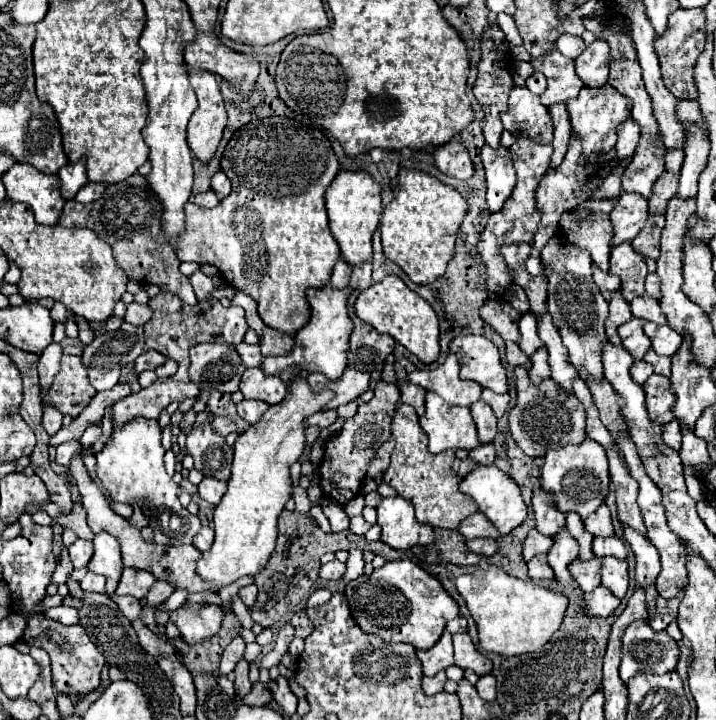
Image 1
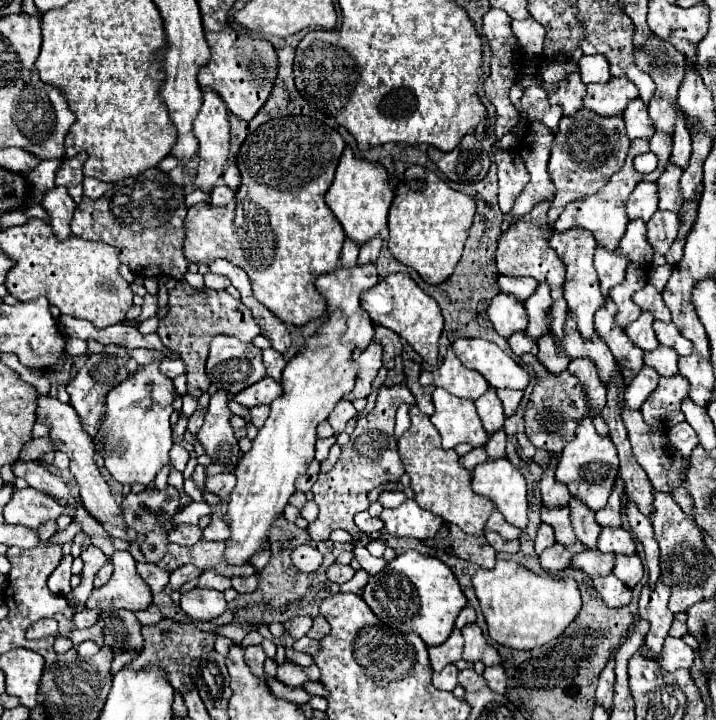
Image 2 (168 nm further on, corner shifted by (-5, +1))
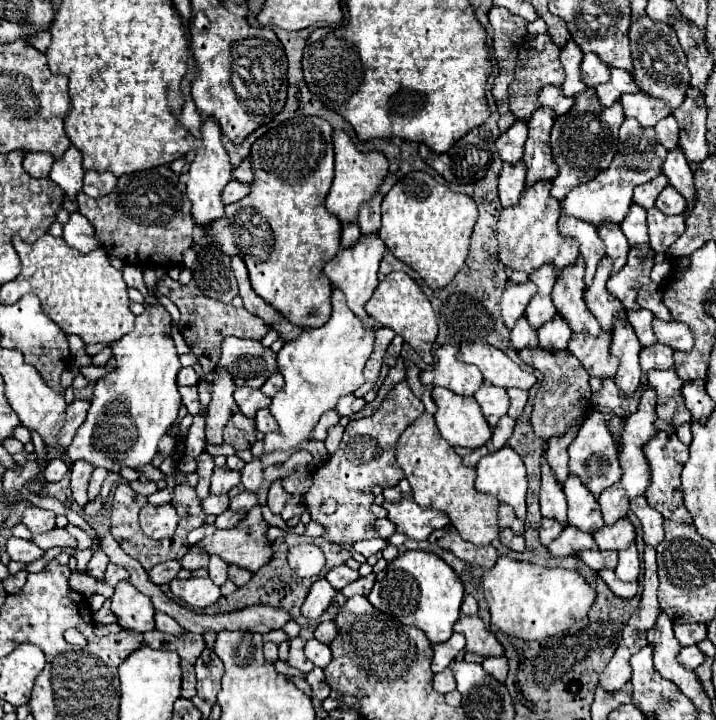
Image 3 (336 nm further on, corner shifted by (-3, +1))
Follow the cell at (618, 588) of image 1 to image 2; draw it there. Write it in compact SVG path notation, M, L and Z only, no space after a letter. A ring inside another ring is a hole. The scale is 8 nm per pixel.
M617 554L617 556L615 556L613 574L615 574L627 588L635 588L635 584L643 578L643 564L641 564L641 560L639 560L637 554L631 554L631 556Z

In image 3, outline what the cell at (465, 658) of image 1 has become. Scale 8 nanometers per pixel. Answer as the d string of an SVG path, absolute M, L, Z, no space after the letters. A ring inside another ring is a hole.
M461 616L455 622L455 630L465 634L467 652L477 652L483 656L503 656L503 646L479 616Z

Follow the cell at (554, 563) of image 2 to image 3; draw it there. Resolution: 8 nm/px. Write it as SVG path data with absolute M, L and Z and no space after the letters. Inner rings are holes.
M567 524L561 536L549 544L549 552L553 556L569 556L581 550L597 550L597 544L593 540L593 534L583 532L571 524Z

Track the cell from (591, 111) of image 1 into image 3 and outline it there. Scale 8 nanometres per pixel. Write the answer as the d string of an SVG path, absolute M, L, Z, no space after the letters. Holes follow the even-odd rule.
M611 68L611 80L607 84L599 84L597 88L597 96L601 100L601 104L605 106L611 106L613 102L617 102L623 94L627 92L637 92L637 84L633 80L633 76L625 70L617 70L617 68Z

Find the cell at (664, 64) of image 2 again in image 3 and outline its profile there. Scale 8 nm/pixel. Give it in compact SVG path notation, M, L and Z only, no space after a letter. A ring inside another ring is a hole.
M643 14L631 24L629 40L631 40L631 56L635 62L633 80L637 82L639 90L647 92L653 98L665 100L671 108L677 108L685 98L685 90L689 88L689 68L687 68L687 56L681 50L673 28L667 22L657 22L651 20L647 14Z

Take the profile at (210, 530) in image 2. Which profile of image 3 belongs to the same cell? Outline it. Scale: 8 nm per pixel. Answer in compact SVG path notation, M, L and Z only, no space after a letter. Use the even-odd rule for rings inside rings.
M225 510L223 514L219 514L217 516L217 520L215 520L215 526L221 530L221 528L233 528L239 520L243 520L245 518L245 514L247 514L247 510Z

